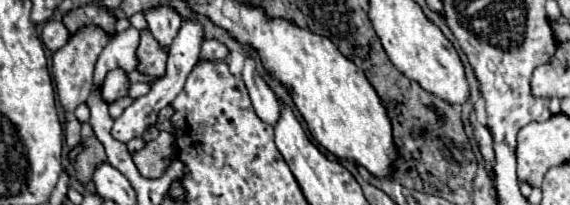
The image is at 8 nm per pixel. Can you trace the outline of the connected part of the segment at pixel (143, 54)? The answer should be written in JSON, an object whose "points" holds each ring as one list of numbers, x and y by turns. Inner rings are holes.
{"points":[[141,30,141,42,137,48,137,72,153,78,161,78,165,74,165,62,167,62,167,52,163,46,153,38,149,30]]}

